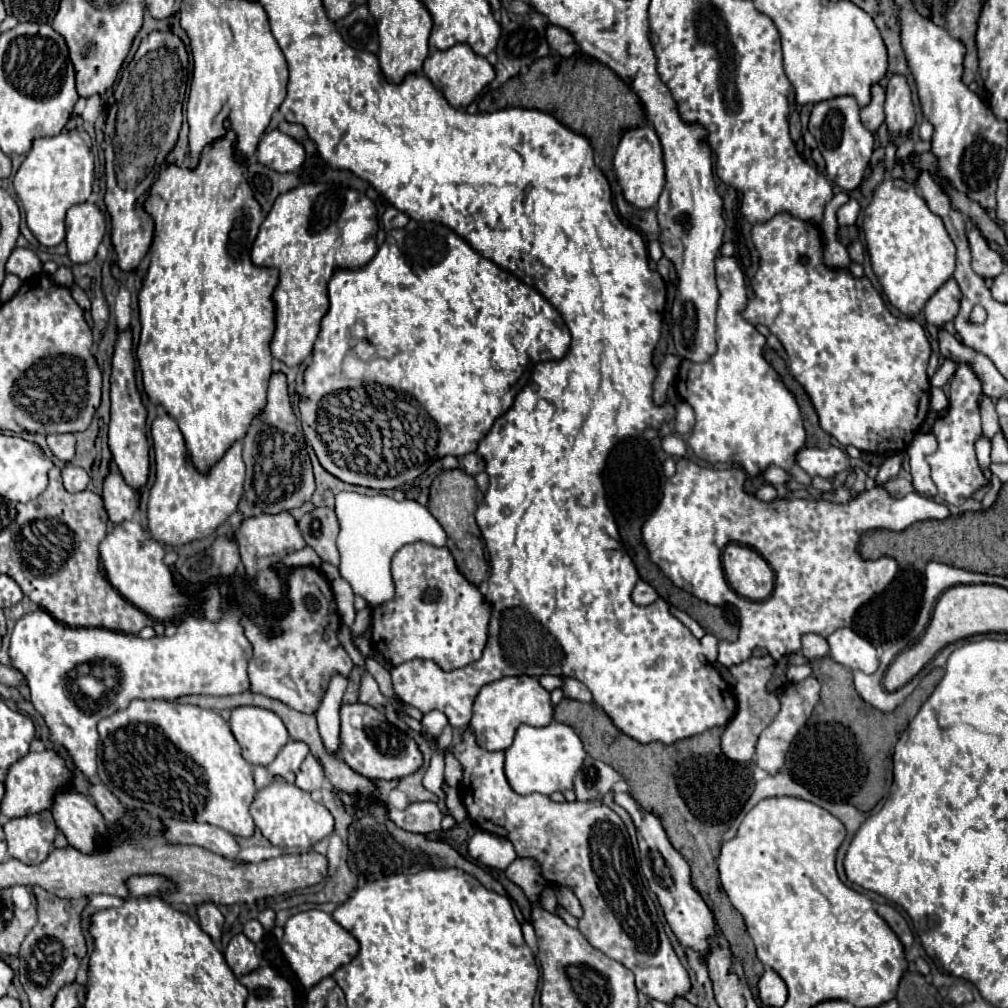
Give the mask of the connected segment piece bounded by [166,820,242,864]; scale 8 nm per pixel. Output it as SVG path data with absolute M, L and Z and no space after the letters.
M168 820L166 822L166 838L176 844L194 844L200 848L206 848L222 858L228 858L232 862L242 864L238 852L240 846L232 834L218 826L200 824L200 822L180 822L180 820Z

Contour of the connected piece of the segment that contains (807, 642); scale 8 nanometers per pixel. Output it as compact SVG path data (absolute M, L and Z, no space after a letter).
M806 634L806 636L802 636L802 654L808 660L828 656L828 642L826 642L826 638L822 638L818 634Z

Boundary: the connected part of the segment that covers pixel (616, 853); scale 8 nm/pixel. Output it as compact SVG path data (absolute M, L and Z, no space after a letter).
M472 730L464 732L464 740L456 744L452 752L464 768L464 780L460 784L460 794L468 810L468 816L476 822L476 826L480 830L486 830L490 834L510 840L514 844L518 858L536 860L540 864L540 872L548 886L554 886L554 888L564 886L564 888L574 890L584 910L578 930L594 948L598 948L612 960L618 960L628 970L632 970L636 976L636 988L640 992L644 992L650 998L662 1000L666 1004L674 996L684 996L690 990L688 972L680 964L676 952L670 946L664 926L658 920L654 902L650 900L648 894L642 894L644 892L642 876L640 876L640 870L638 870L638 864L632 852L632 844L628 838L628 830L622 818L614 810L610 810L606 804L602 804L600 800L558 804L558 802L552 802L544 794L538 794L538 796L536 794L530 794L530 796L516 794L504 776L504 752L482 750L474 740Z

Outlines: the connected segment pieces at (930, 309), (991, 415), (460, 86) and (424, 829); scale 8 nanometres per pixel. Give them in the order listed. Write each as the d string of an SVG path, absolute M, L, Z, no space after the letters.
M950 278L928 302L924 308L926 322L942 328L946 322L952 322L960 310L960 288L954 278Z
M984 396L984 400L980 402L980 414L982 414L982 436L992 440L992 436L996 432L1000 432L1000 424L998 424L998 414L996 414L994 402L988 396Z
M456 44L448 50L432 50L422 72L454 108L466 108L496 76L492 64L484 56L478 56L468 44Z
M416 802L416 804L408 804L408 808L404 808L404 810L390 808L388 818L398 828L404 828L404 830L416 832L416 834L427 835L441 831L444 814L436 806L436 802Z

